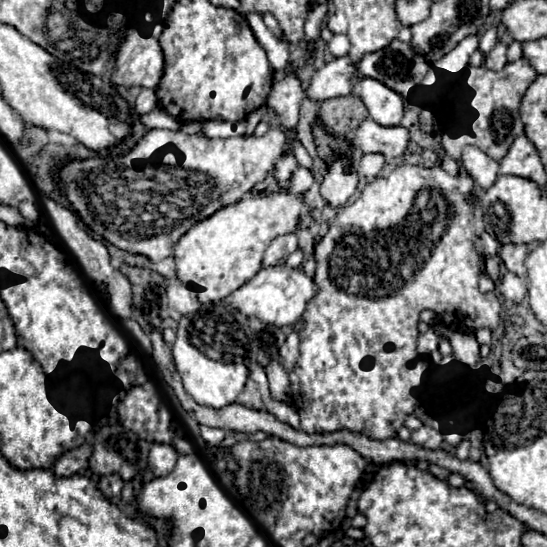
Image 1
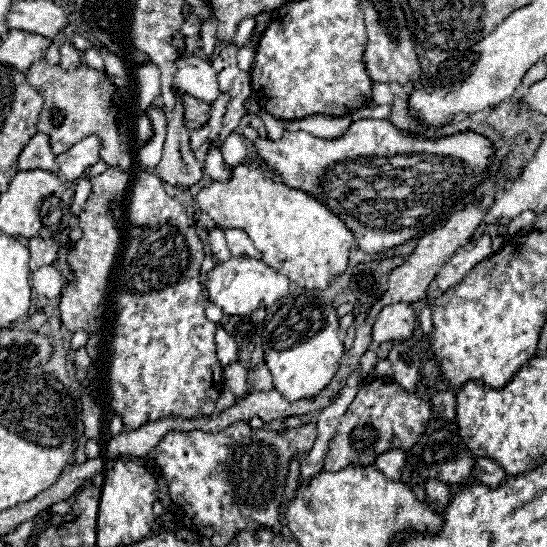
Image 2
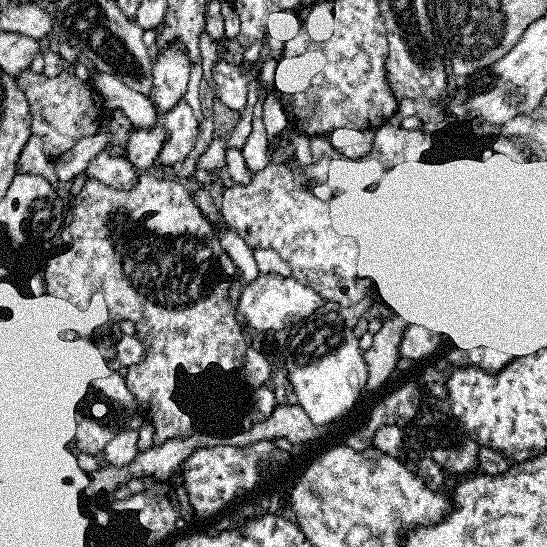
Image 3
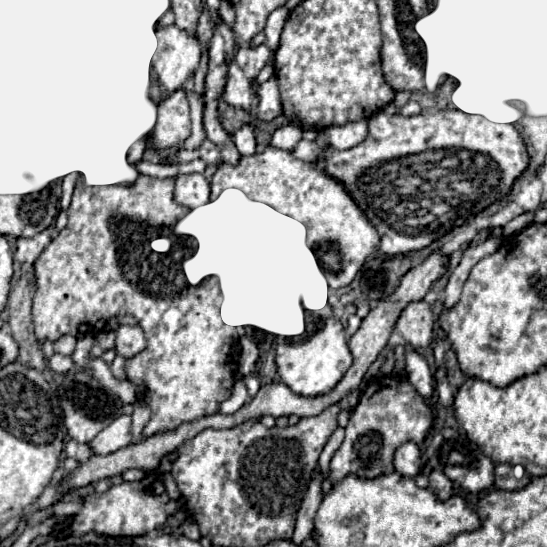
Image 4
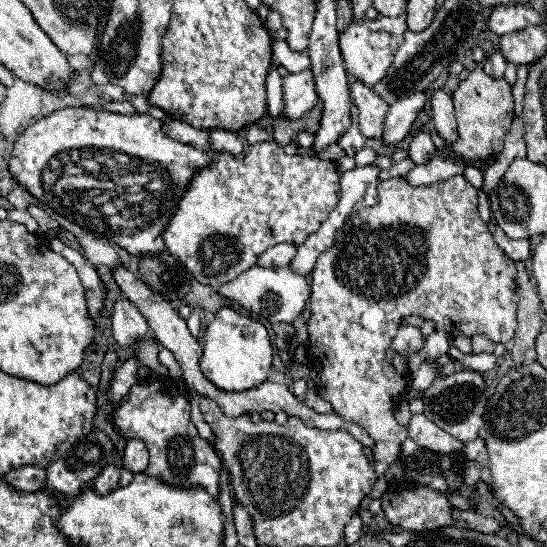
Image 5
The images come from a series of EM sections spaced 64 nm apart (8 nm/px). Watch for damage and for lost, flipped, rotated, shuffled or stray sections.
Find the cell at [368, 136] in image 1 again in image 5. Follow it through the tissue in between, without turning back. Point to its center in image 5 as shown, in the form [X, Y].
[421, 150]

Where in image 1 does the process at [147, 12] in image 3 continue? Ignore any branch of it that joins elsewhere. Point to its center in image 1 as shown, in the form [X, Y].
[411, 14]

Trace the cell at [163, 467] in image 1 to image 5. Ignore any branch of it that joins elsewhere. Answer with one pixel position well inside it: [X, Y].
[136, 458]

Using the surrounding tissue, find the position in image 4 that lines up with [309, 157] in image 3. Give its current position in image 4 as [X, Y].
[301, 145]

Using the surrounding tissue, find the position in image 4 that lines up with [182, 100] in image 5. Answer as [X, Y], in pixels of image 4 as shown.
[364, 100]

